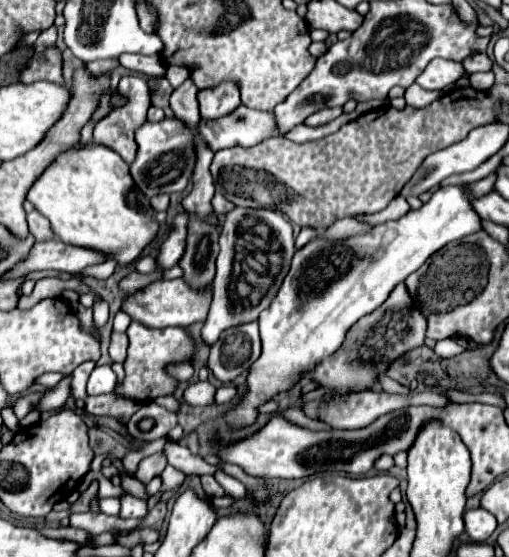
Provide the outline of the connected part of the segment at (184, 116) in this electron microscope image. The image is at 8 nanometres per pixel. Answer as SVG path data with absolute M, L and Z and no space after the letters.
M188 79L178 89L174 89L174 93L170 95L170 107L174 115L180 121L186 121L188 125L196 125L200 119L196 93L198 93L198 87L194 87L194 83Z

